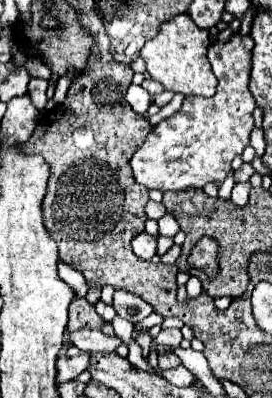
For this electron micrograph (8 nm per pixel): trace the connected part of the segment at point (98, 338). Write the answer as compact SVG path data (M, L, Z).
M77 331L71 333L71 343L81 351L113 353L119 345L123 345L123 339L117 335L105 335L101 331Z

